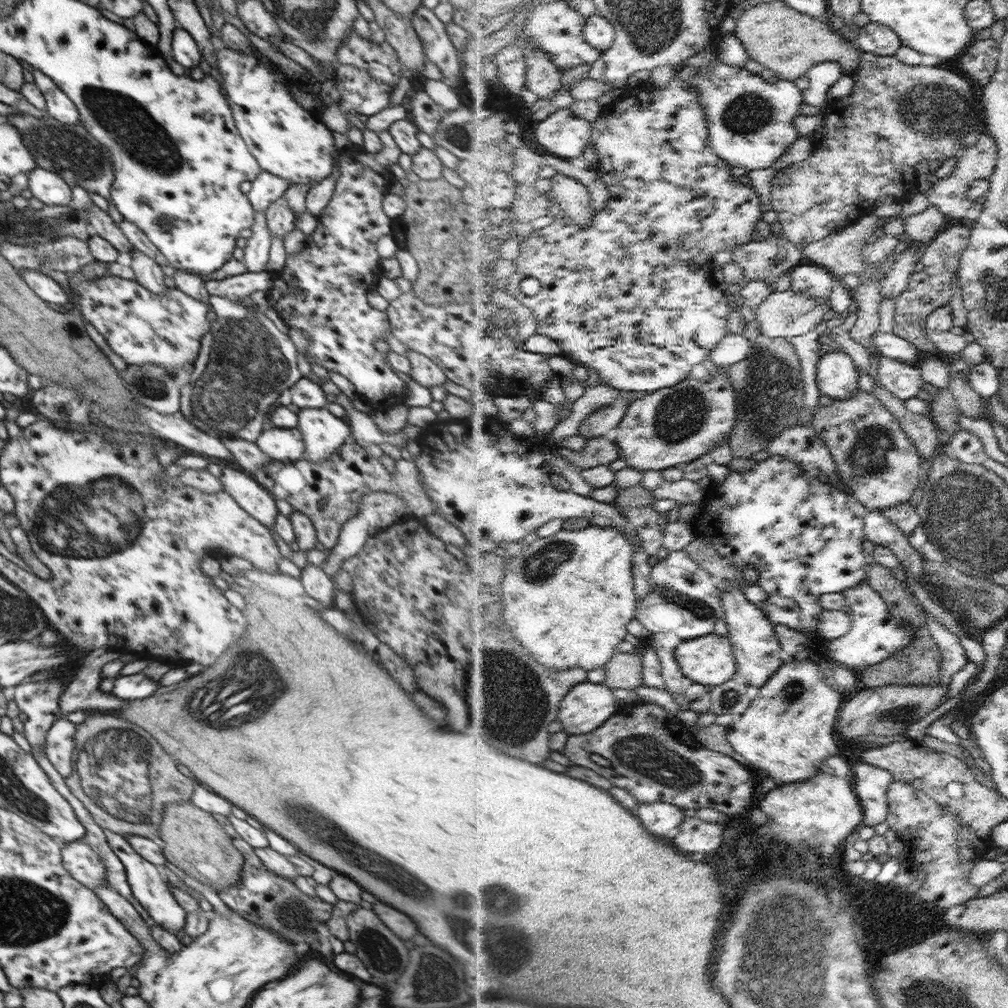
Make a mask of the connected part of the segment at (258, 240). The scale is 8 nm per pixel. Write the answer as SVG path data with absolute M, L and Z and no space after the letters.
M265 211L255 212L253 217L254 222L250 228L253 233L247 239L246 247L243 248L242 262L248 267L248 273L265 270L270 254L270 244L272 244Z

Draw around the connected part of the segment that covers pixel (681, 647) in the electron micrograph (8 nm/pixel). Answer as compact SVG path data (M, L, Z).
M722 629L699 639L688 639L677 646L677 659L686 676L694 682L713 687L726 684L739 672L739 660L734 652L733 638Z

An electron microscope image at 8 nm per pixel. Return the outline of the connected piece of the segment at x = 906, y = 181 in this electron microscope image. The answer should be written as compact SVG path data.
M864 51L862 59L862 68L853 74L856 79L856 87L850 96L837 100L825 110L827 113L827 133L817 139L814 154L799 163L789 165L788 168L782 170L774 179L773 188L773 209L780 213L780 221L783 222L783 234L788 237L794 244L802 245L806 248L812 241L827 239L828 236L834 234L836 231L843 231L850 225L859 222L876 206L876 202L882 198L882 195L890 195L897 198L899 201L905 201L912 198L916 194L915 180L916 180L916 164L920 160L931 161L940 160L944 162L949 157L960 157L962 150L968 146L968 132L973 129L980 128L980 122L983 120L983 110L980 104L981 88L972 84L968 80L964 72L953 72L946 70L939 66L920 66L910 65L902 62L897 55L882 56L875 52Z

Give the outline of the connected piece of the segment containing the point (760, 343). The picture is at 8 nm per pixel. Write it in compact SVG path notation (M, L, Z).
M750 322L744 334L752 340L753 348L746 359L729 367L739 394L739 420L729 442L735 456L751 458L756 452L765 452L778 435L800 424L807 394L803 362L792 340L765 335L758 322Z

